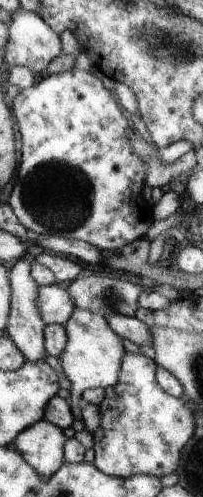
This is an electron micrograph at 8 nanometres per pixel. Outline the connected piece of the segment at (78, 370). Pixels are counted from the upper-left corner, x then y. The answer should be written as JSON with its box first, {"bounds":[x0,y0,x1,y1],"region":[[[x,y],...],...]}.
{"bounds":[59,309,125,393],"region":[[[75,309],[64,326],[67,335],[65,351],[59,355],[63,372],[71,382],[71,393],[95,388],[109,388],[117,383],[121,359],[125,355],[121,337],[107,325],[107,319],[88,310]]]}

